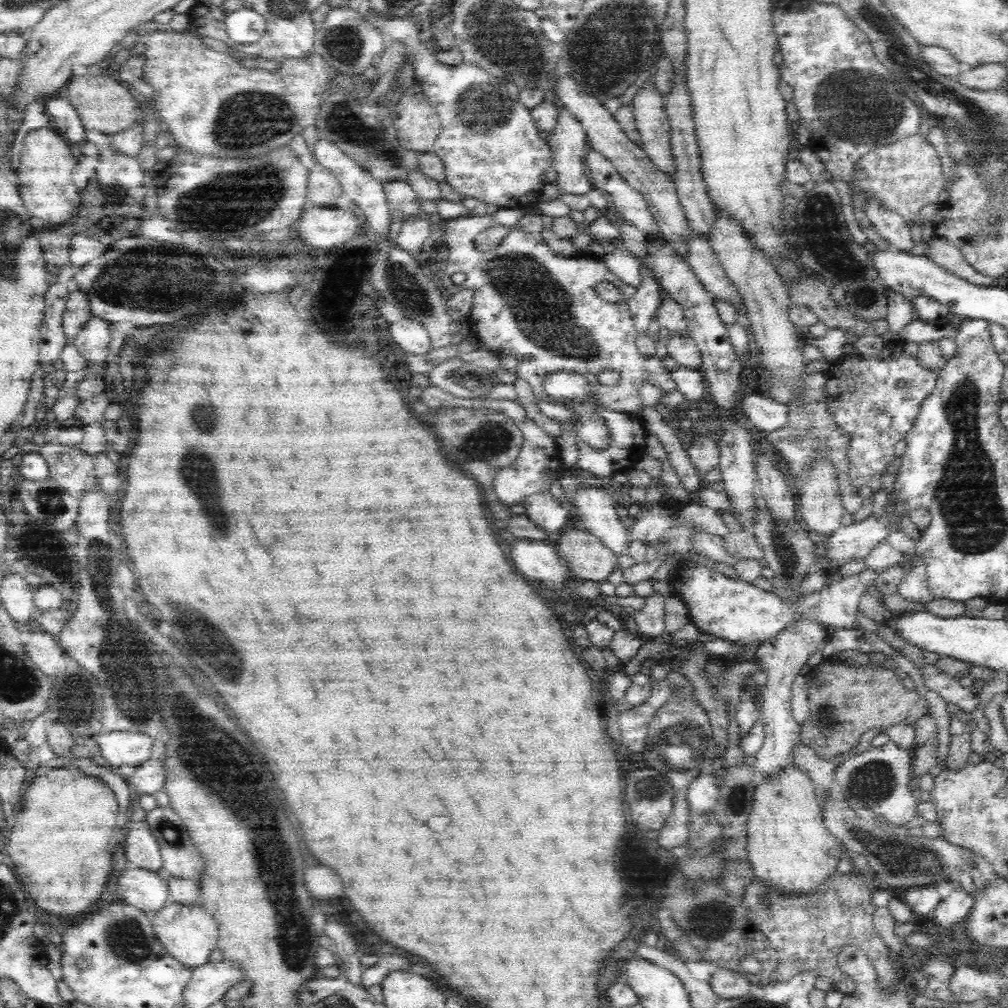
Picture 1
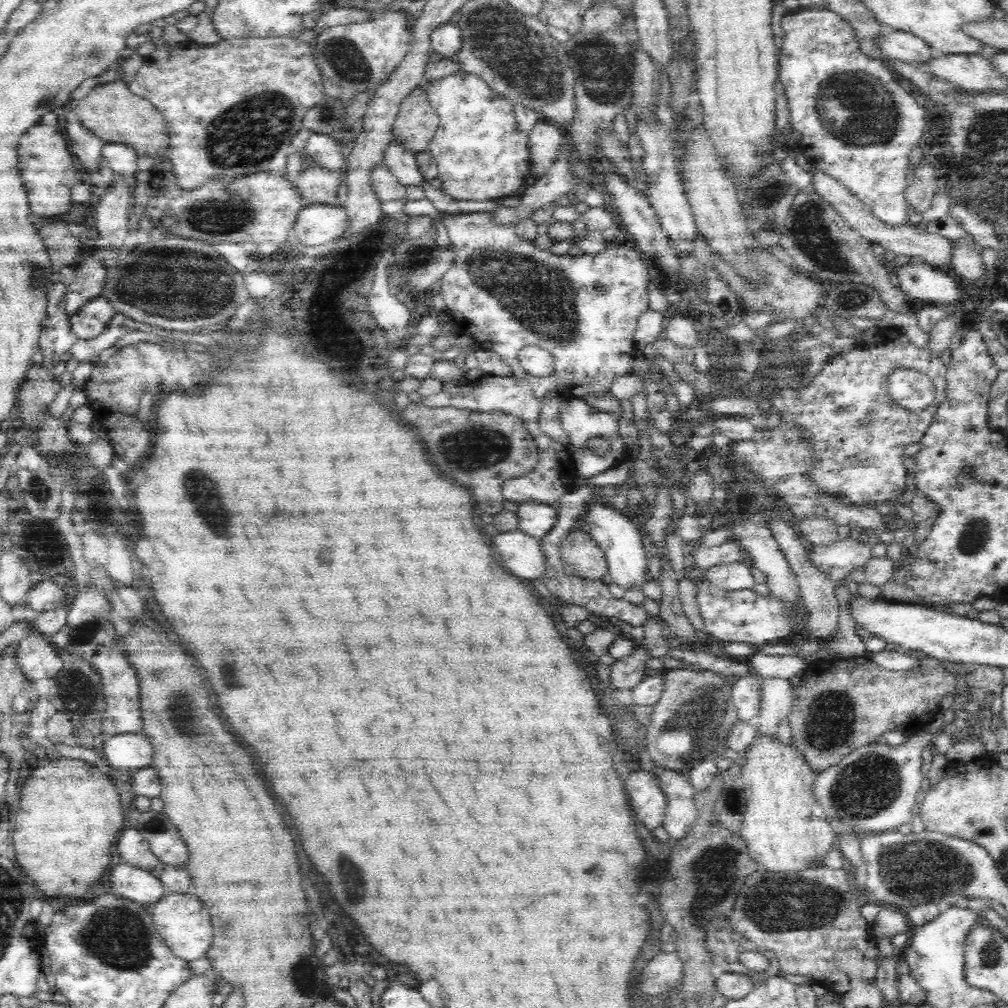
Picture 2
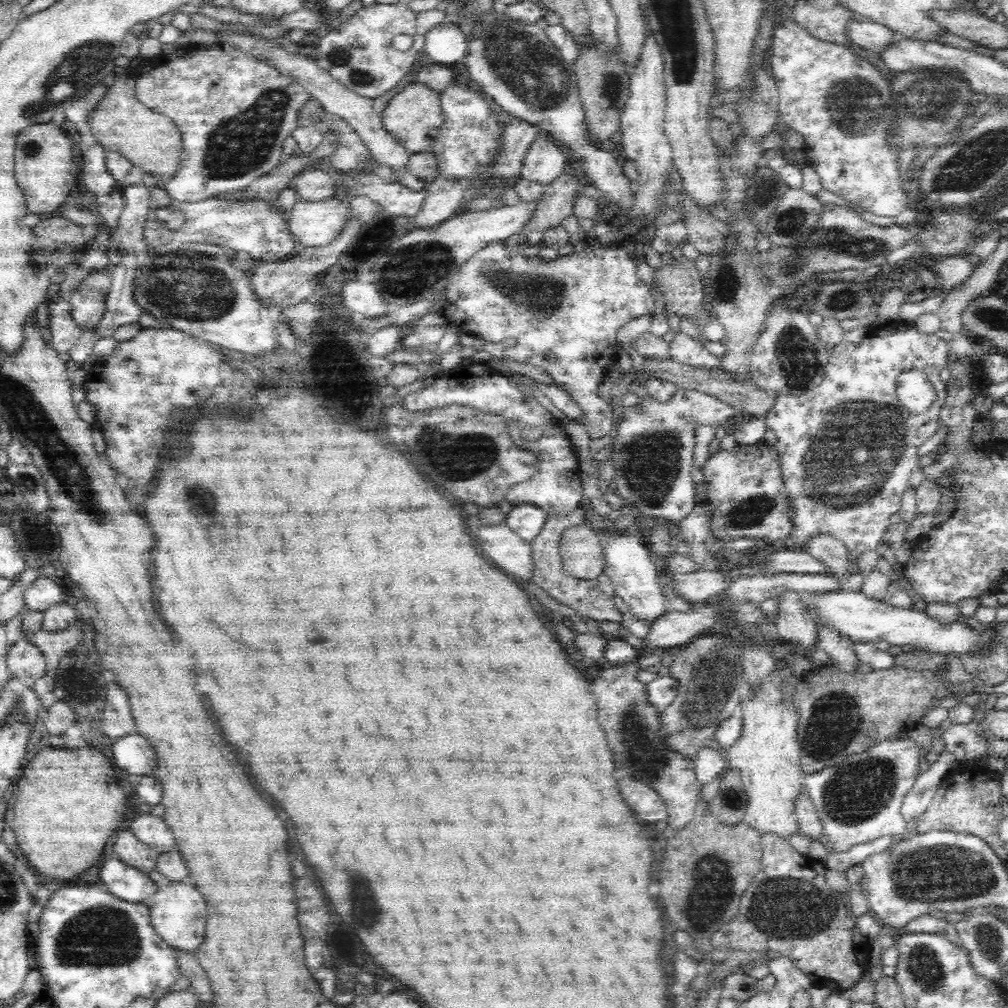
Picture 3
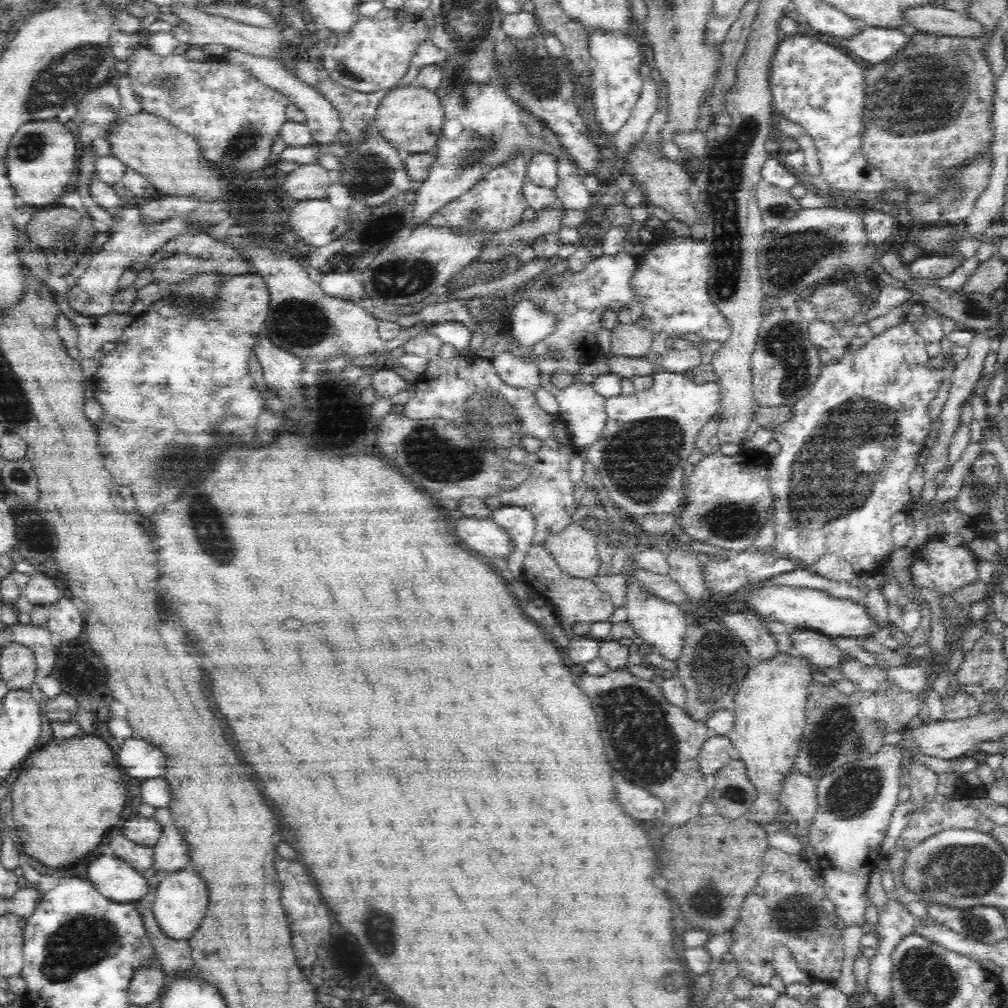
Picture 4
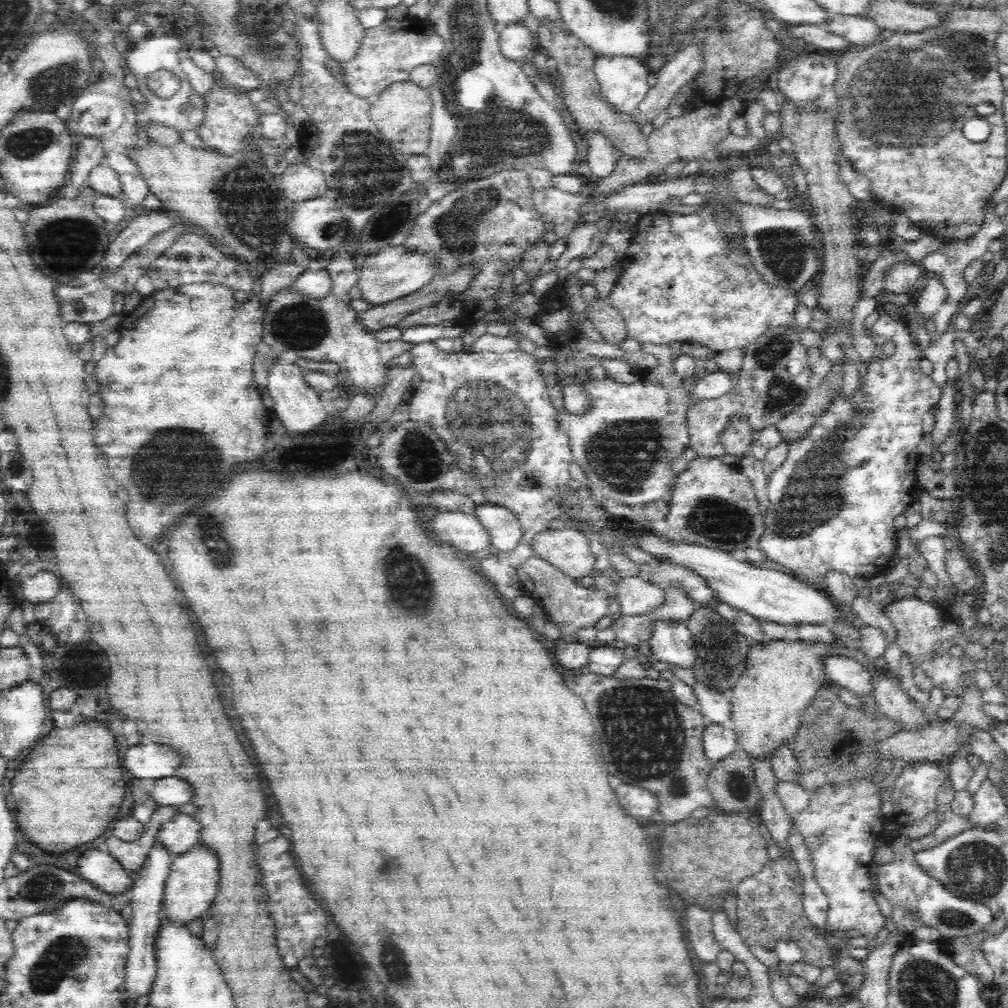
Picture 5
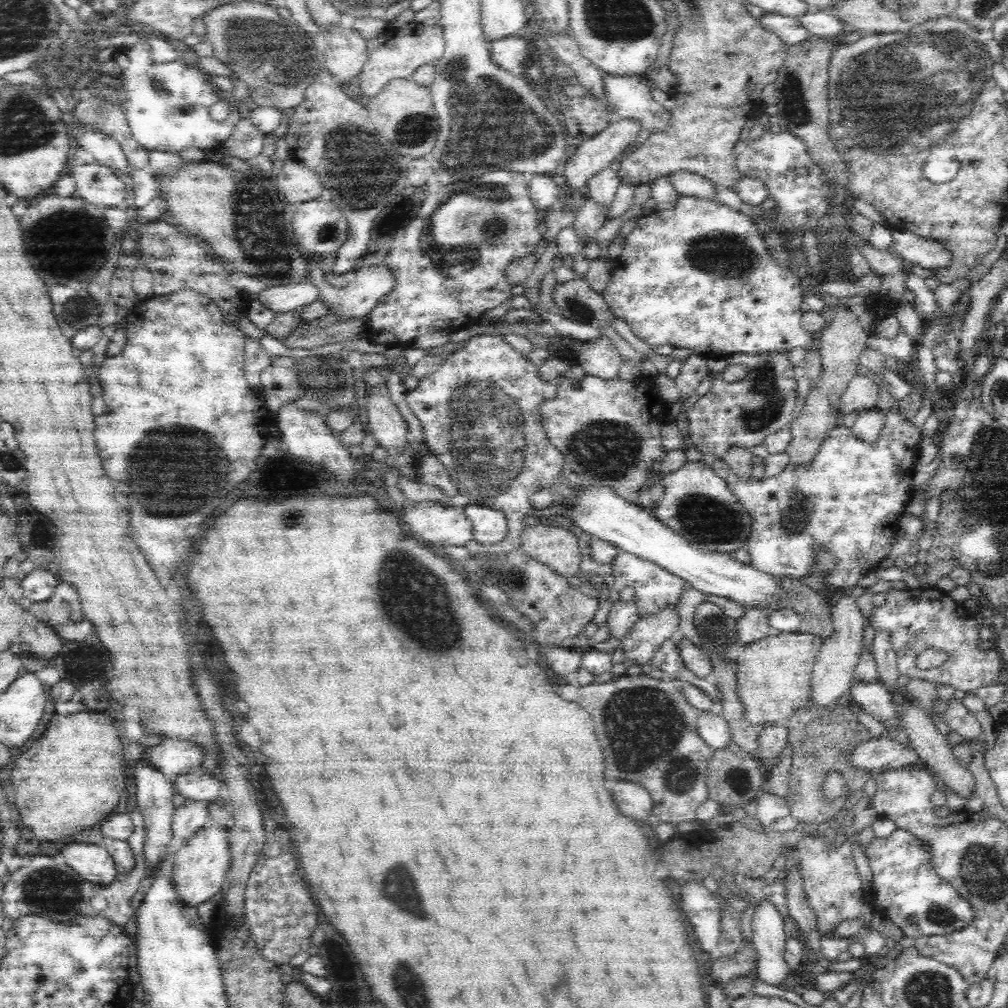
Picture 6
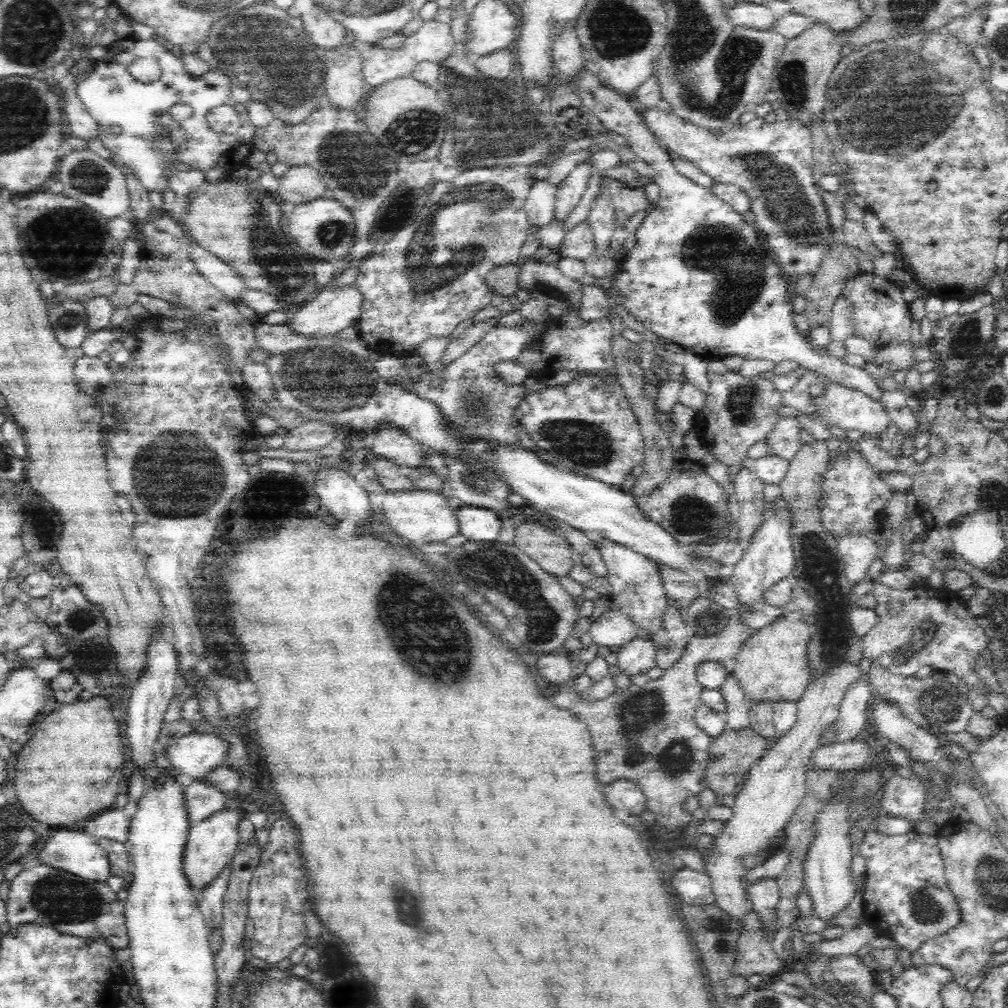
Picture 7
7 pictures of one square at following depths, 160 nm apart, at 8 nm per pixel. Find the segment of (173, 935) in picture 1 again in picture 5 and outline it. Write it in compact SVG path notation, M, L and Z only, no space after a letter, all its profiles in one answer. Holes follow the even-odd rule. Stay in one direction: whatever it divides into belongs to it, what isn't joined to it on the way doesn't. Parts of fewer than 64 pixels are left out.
M198 842L190 850L175 855L166 879L163 892L164 907L162 914L172 921L188 925L192 920L201 916L211 907L218 892L220 861L215 850Z

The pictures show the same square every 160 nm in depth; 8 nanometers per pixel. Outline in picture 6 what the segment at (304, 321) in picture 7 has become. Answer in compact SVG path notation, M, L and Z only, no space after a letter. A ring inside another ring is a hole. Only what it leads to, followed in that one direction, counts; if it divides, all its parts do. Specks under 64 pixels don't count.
M384 262L369 267L362 263L352 270L347 277L349 282L346 283L346 286L336 288L328 284L328 281L324 279L322 269L318 265L309 270L308 280L312 281L314 287L318 289L318 301L328 307L327 313L322 317L336 317L336 319L361 319L368 317L373 307L378 304L379 299L390 292L390 286L394 286L392 273L390 273L390 269L386 267Z

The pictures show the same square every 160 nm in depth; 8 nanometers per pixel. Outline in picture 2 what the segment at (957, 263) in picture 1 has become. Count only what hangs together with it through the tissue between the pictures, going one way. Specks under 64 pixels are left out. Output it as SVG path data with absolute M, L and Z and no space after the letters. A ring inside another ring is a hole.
M813 166L810 168L814 172L811 174L811 183L814 184L816 193L822 196L839 214L842 221L848 224L855 232L860 234L866 241L874 244L882 245L887 251L894 252L894 254L902 256L920 256L924 263L933 265L941 269L949 269L952 259L952 246L954 245L944 236L940 234L930 234L930 232L918 232L916 225L906 223L903 226L892 227L888 224L878 221L874 214L863 204L859 199L848 193L848 190L842 187L834 178L823 174L816 170Z

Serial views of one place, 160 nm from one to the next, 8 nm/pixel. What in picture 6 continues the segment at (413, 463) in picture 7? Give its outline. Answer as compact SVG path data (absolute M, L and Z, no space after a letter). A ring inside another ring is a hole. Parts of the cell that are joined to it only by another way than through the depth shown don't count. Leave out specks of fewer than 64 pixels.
M376 368L364 372L366 383L363 392L371 388L367 400L369 429L378 449L400 452L410 446L407 422L386 389L384 377Z

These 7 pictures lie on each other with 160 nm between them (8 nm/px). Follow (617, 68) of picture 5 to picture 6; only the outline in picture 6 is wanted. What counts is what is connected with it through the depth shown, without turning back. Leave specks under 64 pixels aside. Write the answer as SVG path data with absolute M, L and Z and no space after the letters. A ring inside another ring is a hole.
M603 74L605 93L613 106L613 120L632 118L649 134L667 129L670 108L652 99L652 86L641 76L620 77Z

